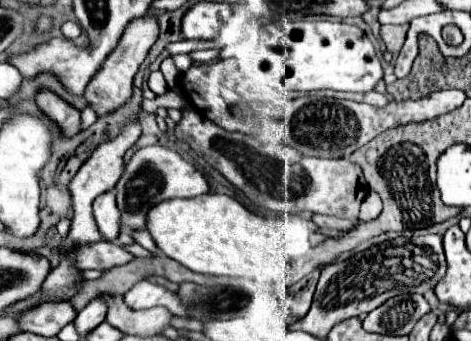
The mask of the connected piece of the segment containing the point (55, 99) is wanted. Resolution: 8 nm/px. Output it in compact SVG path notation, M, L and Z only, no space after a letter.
M43 86L37 90L35 98L39 108L63 128L63 134L73 136L81 130L81 112L73 104L65 102L59 94Z

